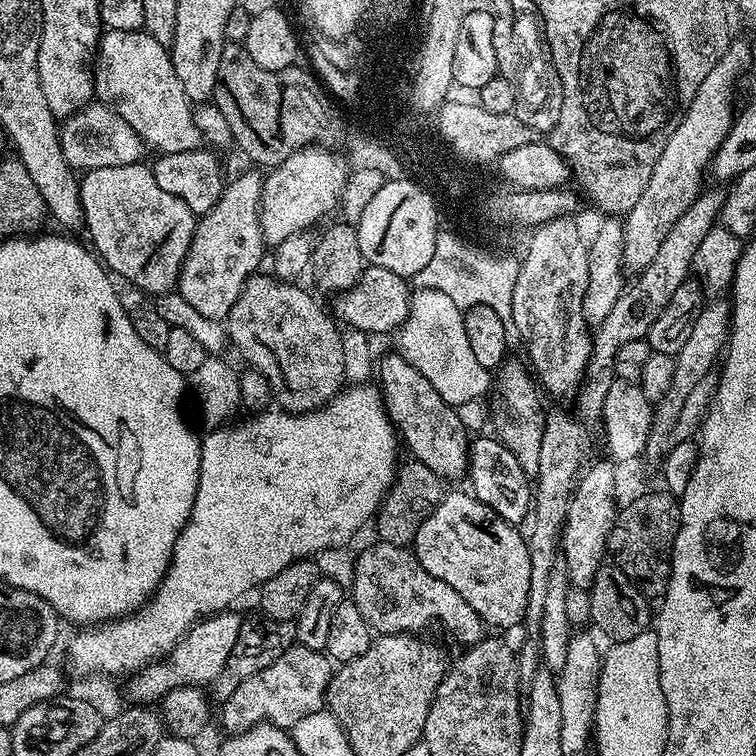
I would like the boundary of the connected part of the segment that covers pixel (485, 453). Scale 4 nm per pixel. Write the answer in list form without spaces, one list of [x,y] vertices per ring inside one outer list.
[[[477,435],[468,446],[466,480],[467,483],[472,483],[471,495],[490,506],[490,510],[494,510],[494,514],[501,516],[506,523],[513,526],[523,525],[523,520],[529,519],[530,509],[534,504],[533,481],[522,470],[518,458],[510,454],[510,450],[499,438],[486,435]]]

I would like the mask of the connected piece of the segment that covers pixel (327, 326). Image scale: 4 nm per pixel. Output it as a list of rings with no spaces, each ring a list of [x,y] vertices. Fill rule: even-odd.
[[[255,274],[249,277],[244,284],[244,289],[238,294],[237,301],[234,302],[234,306],[226,319],[227,339],[230,341],[232,348],[233,346],[236,347],[237,350],[244,355],[245,361],[243,363],[257,368],[270,382],[275,403],[279,405],[283,411],[289,414],[295,414],[298,412],[315,412],[323,409],[324,405],[330,403],[346,384],[342,358],[343,335],[341,330],[336,329],[336,326],[338,327],[337,321],[333,319],[331,315],[328,317],[327,314],[324,313],[323,308],[312,298],[311,294],[308,293],[306,289],[299,288],[299,283],[283,282],[272,274],[267,274],[267,276],[262,275],[263,274]]]

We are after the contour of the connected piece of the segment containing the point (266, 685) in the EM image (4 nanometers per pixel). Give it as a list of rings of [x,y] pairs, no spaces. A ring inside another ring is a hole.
[[[285,647],[276,661],[246,678],[222,704],[219,709],[220,724],[225,733],[244,732],[256,724],[273,724],[291,730],[299,720],[306,718],[306,714],[314,714],[325,707],[327,686],[334,673],[333,665],[323,651],[293,647]]]

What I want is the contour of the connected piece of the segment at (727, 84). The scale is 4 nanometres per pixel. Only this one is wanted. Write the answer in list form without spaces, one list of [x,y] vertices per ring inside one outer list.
[[[733,39],[728,45],[726,54],[722,54],[722,58],[714,66],[714,70],[706,74],[706,82],[698,86],[698,94],[694,94],[694,102],[690,102],[690,110],[686,110],[682,122],[678,122],[678,130],[670,134],[670,142],[666,142],[666,150],[662,150],[662,158],[654,162],[654,170],[650,173],[650,182],[646,182],[646,190],[642,190],[638,202],[634,202],[632,209],[623,217],[624,267],[629,273],[639,274],[646,266],[650,266],[650,262],[654,262],[654,257],[658,255],[662,241],[665,240],[666,234],[670,234],[674,222],[682,218],[684,211],[701,193],[700,183],[703,182],[704,176],[706,180],[706,173],[709,171],[714,154],[722,146],[726,134],[732,129],[734,123],[732,95],[736,92],[736,83],[739,80],[741,83],[742,77],[753,67],[753,64],[751,50],[742,41]]]

